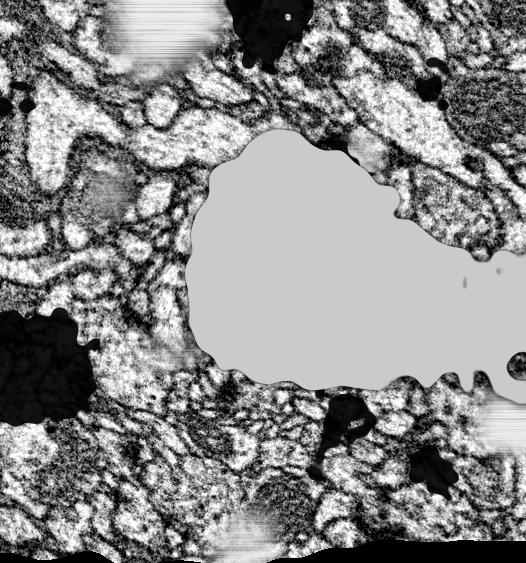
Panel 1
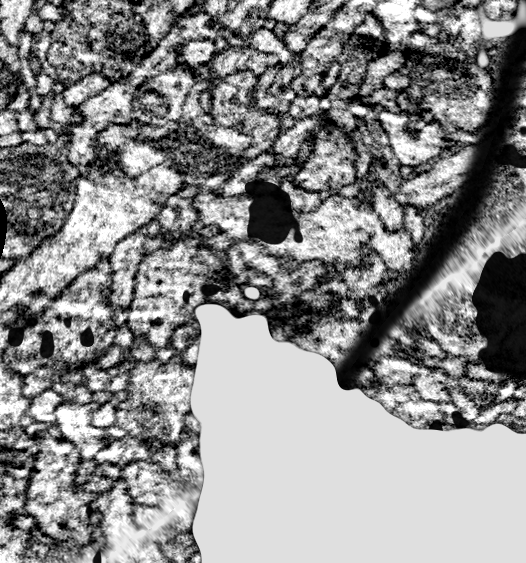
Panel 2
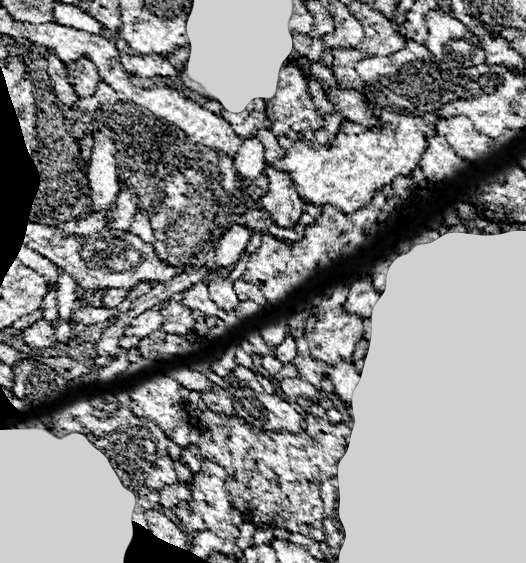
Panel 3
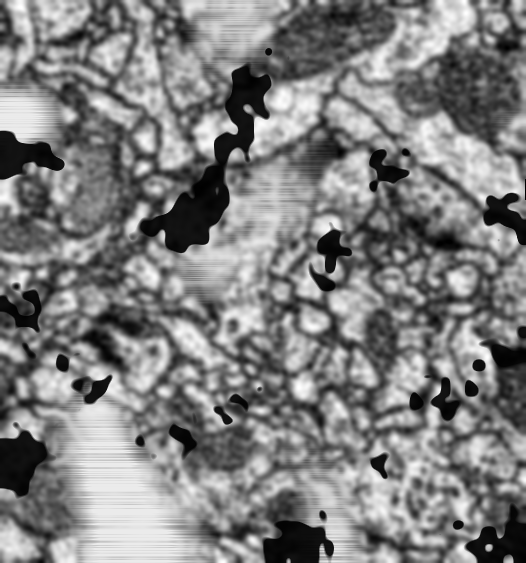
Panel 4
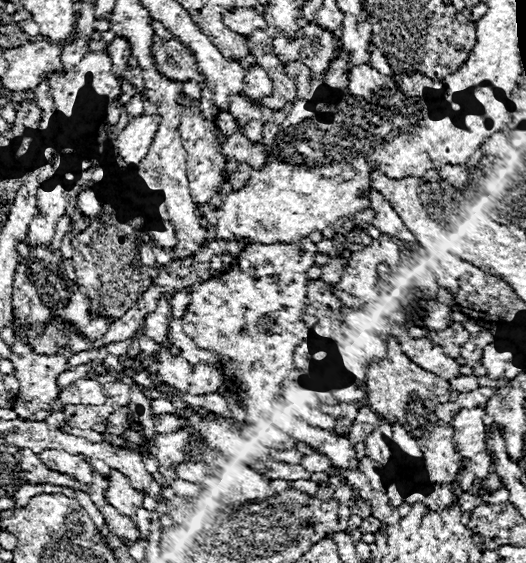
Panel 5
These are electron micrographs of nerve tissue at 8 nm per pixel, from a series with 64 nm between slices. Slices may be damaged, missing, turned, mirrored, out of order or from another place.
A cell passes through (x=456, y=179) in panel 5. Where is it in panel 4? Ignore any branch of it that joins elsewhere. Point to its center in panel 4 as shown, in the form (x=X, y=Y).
(x=429, y=72)

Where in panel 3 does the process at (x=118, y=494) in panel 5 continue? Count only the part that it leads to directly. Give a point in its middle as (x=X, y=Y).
(x=156, y=397)

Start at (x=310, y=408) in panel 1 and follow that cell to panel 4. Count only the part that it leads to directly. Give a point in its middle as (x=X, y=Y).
(x=304, y=391)

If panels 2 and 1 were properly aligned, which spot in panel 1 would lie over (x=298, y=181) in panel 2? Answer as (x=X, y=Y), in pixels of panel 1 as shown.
(x=239, y=92)

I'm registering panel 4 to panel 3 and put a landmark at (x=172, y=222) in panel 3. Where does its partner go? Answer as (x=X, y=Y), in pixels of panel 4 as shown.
(x=75, y=200)

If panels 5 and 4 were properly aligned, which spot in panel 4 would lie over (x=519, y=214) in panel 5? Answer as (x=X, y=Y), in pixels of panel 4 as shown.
(x=487, y=124)

